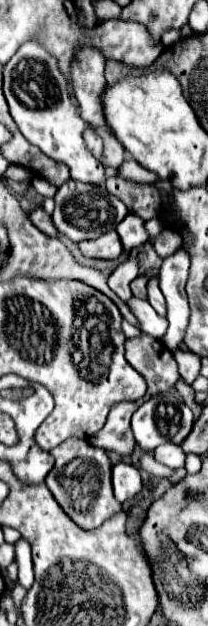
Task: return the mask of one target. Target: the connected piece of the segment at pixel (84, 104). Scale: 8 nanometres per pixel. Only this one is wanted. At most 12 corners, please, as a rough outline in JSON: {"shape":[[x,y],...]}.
{"shape":[[77,52],[71,76],[81,118],[109,130],[101,52]]}

